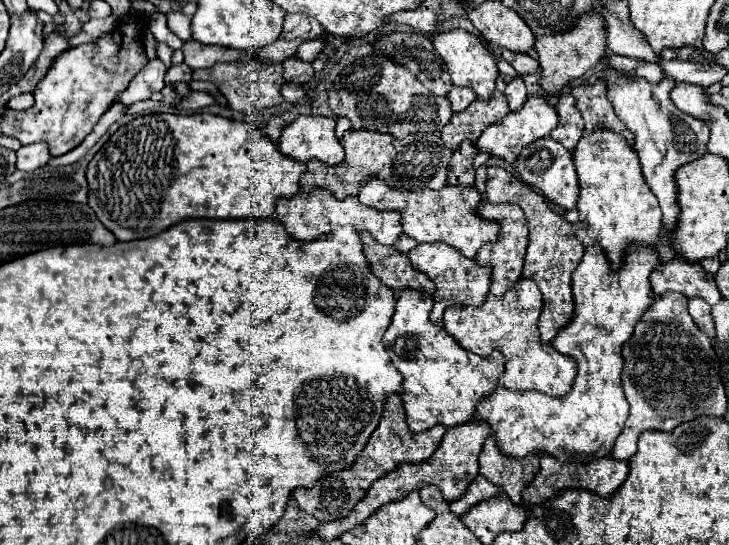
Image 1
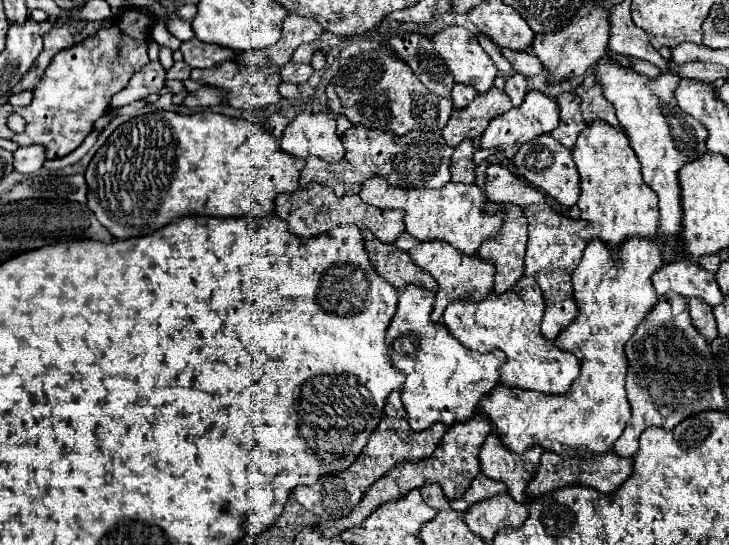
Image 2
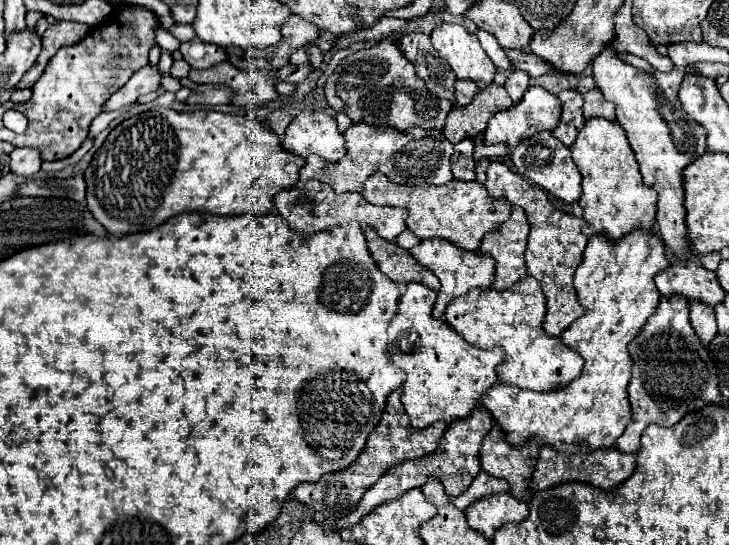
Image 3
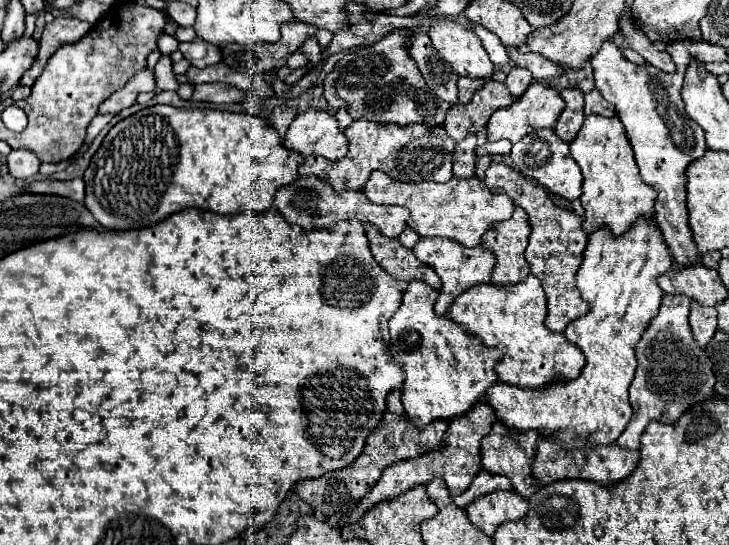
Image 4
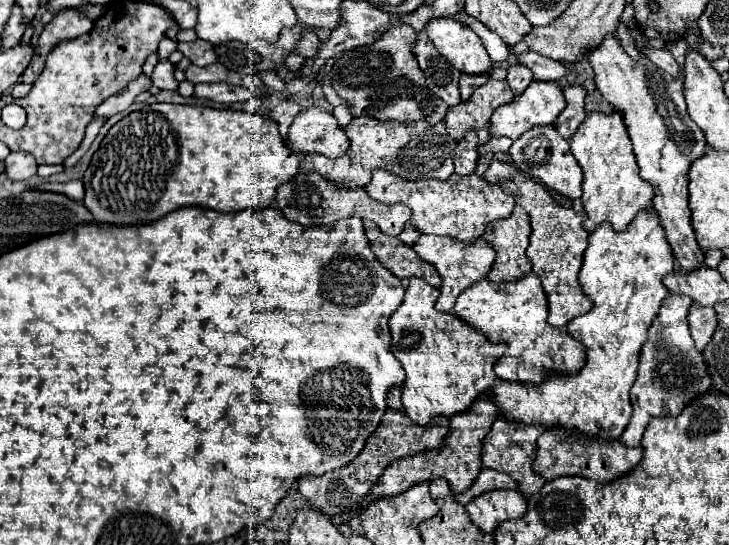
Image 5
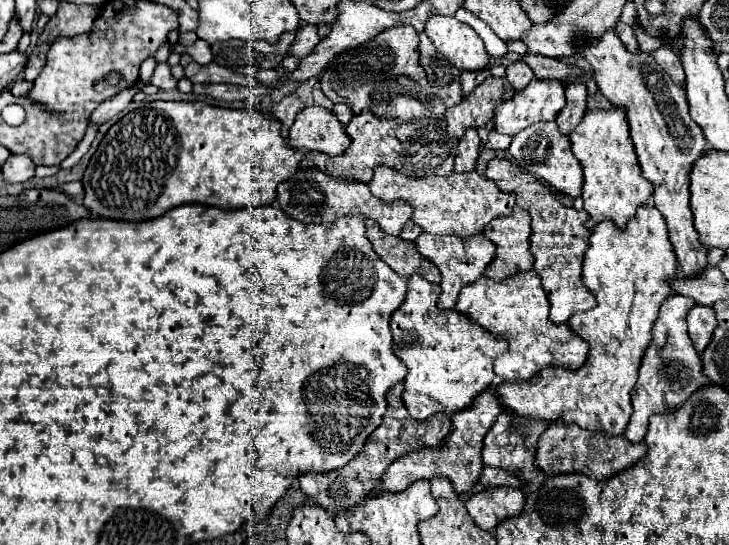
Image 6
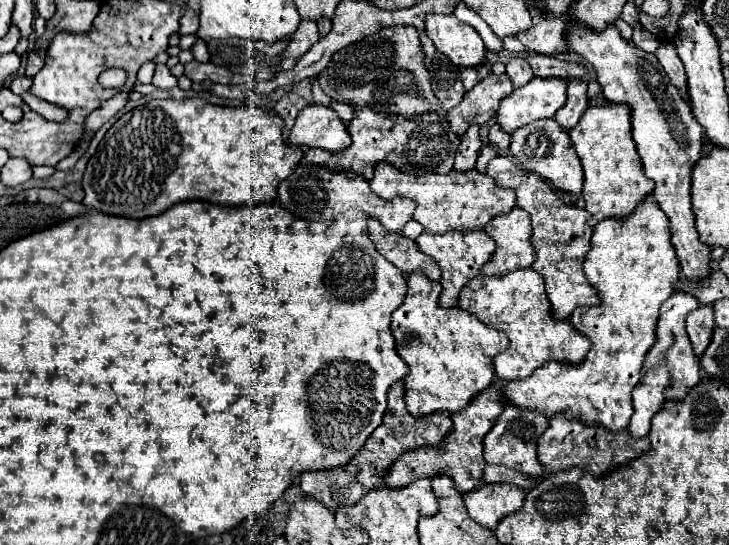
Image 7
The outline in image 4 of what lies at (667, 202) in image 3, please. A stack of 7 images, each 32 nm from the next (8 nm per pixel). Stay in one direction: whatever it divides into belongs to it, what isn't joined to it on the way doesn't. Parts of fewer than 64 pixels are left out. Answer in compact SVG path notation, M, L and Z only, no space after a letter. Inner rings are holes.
M604 42L600 54L592 58L596 88L602 96L616 106L616 116L626 128L626 136L636 154L636 162L642 180L656 192L656 224L668 244L674 260L680 266L690 266L700 260L700 254L692 242L686 210L686 168L706 152L704 130L684 114L684 102L680 98L680 86L684 74L666 74L654 66L636 66L622 56L622 50L614 42Z

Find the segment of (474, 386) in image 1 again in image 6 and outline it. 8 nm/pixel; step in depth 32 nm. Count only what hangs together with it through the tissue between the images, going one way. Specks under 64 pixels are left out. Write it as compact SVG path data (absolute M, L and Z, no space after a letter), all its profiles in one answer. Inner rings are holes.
M412 276L408 278L406 300L390 318L394 336L392 350L408 370L402 402L410 418L420 422L438 412L454 414L466 410L476 396L494 384L494 360L508 348L502 338L492 338L492 334L480 330L480 326L462 314L456 314L456 310L438 310L438 296L440 286L432 286L428 280Z

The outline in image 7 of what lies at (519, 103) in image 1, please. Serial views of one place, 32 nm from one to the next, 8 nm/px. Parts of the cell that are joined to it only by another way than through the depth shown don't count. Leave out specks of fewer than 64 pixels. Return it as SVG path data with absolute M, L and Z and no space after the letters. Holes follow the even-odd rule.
M520 56L510 58L510 62L506 64L506 74L508 74L508 78L512 80L514 88L520 88L520 86L528 84L528 82L534 78L532 68L530 68L528 62L524 62L524 58L520 58Z

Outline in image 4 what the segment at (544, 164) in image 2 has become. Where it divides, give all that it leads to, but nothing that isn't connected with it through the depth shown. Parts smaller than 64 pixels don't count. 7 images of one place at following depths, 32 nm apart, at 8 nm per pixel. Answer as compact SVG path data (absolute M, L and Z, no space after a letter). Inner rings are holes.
M536 130L536 134L526 134L516 146L512 146L510 158L514 162L514 168L524 174L526 178L538 182L546 190L550 190L556 196L562 196L566 200L576 200L582 194L582 172L576 166L574 158L570 156L570 146L566 142L560 142L556 138L554 130Z

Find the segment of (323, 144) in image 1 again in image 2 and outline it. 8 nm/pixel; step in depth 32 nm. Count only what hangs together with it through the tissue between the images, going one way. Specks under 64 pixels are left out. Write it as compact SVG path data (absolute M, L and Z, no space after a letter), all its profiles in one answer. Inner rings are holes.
M298 114L286 126L280 150L302 160L318 156L326 162L340 162L346 154L342 140L336 134L336 120L328 114Z

